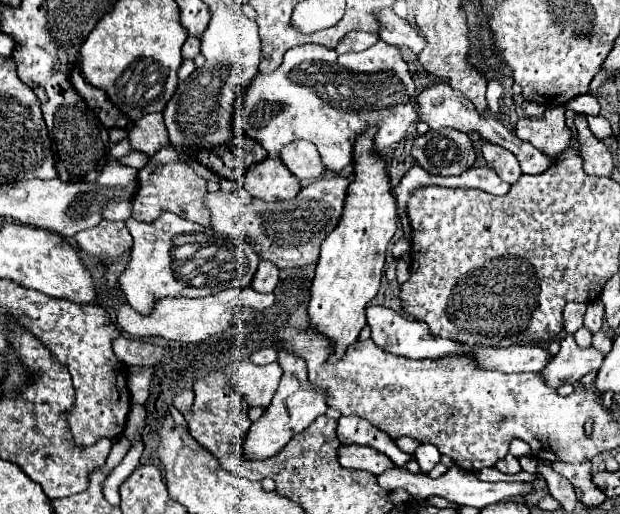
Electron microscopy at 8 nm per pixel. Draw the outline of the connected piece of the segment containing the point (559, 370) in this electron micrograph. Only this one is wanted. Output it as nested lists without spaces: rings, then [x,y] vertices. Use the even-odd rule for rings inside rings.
[[[566,335],[560,341],[560,351],[548,361],[540,375],[548,387],[558,389],[564,383],[576,383],[590,371],[598,371],[602,359],[604,355],[600,351],[596,351],[594,347],[580,349],[574,343],[574,337]]]

